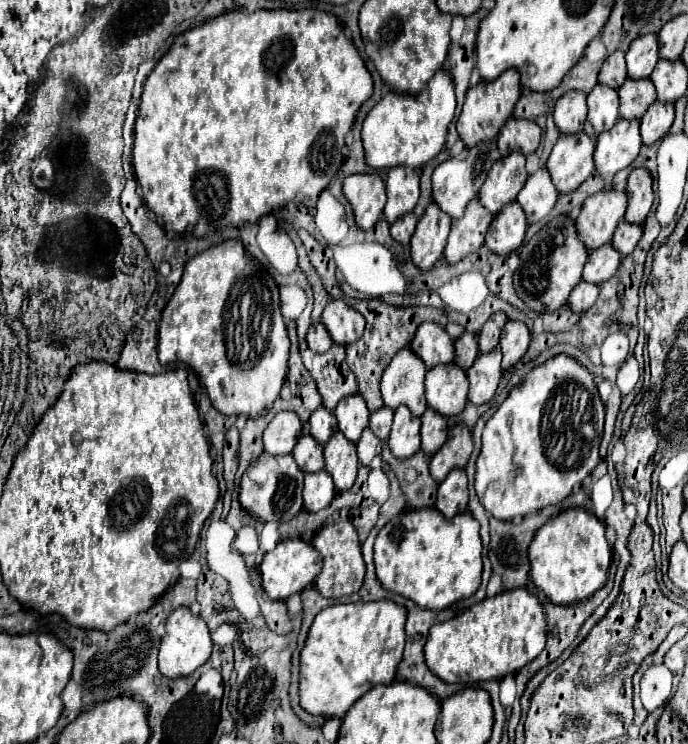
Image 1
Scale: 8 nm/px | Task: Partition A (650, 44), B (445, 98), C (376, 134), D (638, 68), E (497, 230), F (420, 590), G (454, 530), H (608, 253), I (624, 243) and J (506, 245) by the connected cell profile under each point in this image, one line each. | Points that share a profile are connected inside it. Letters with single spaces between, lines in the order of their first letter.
A D
B C
E J
F G
H
I

